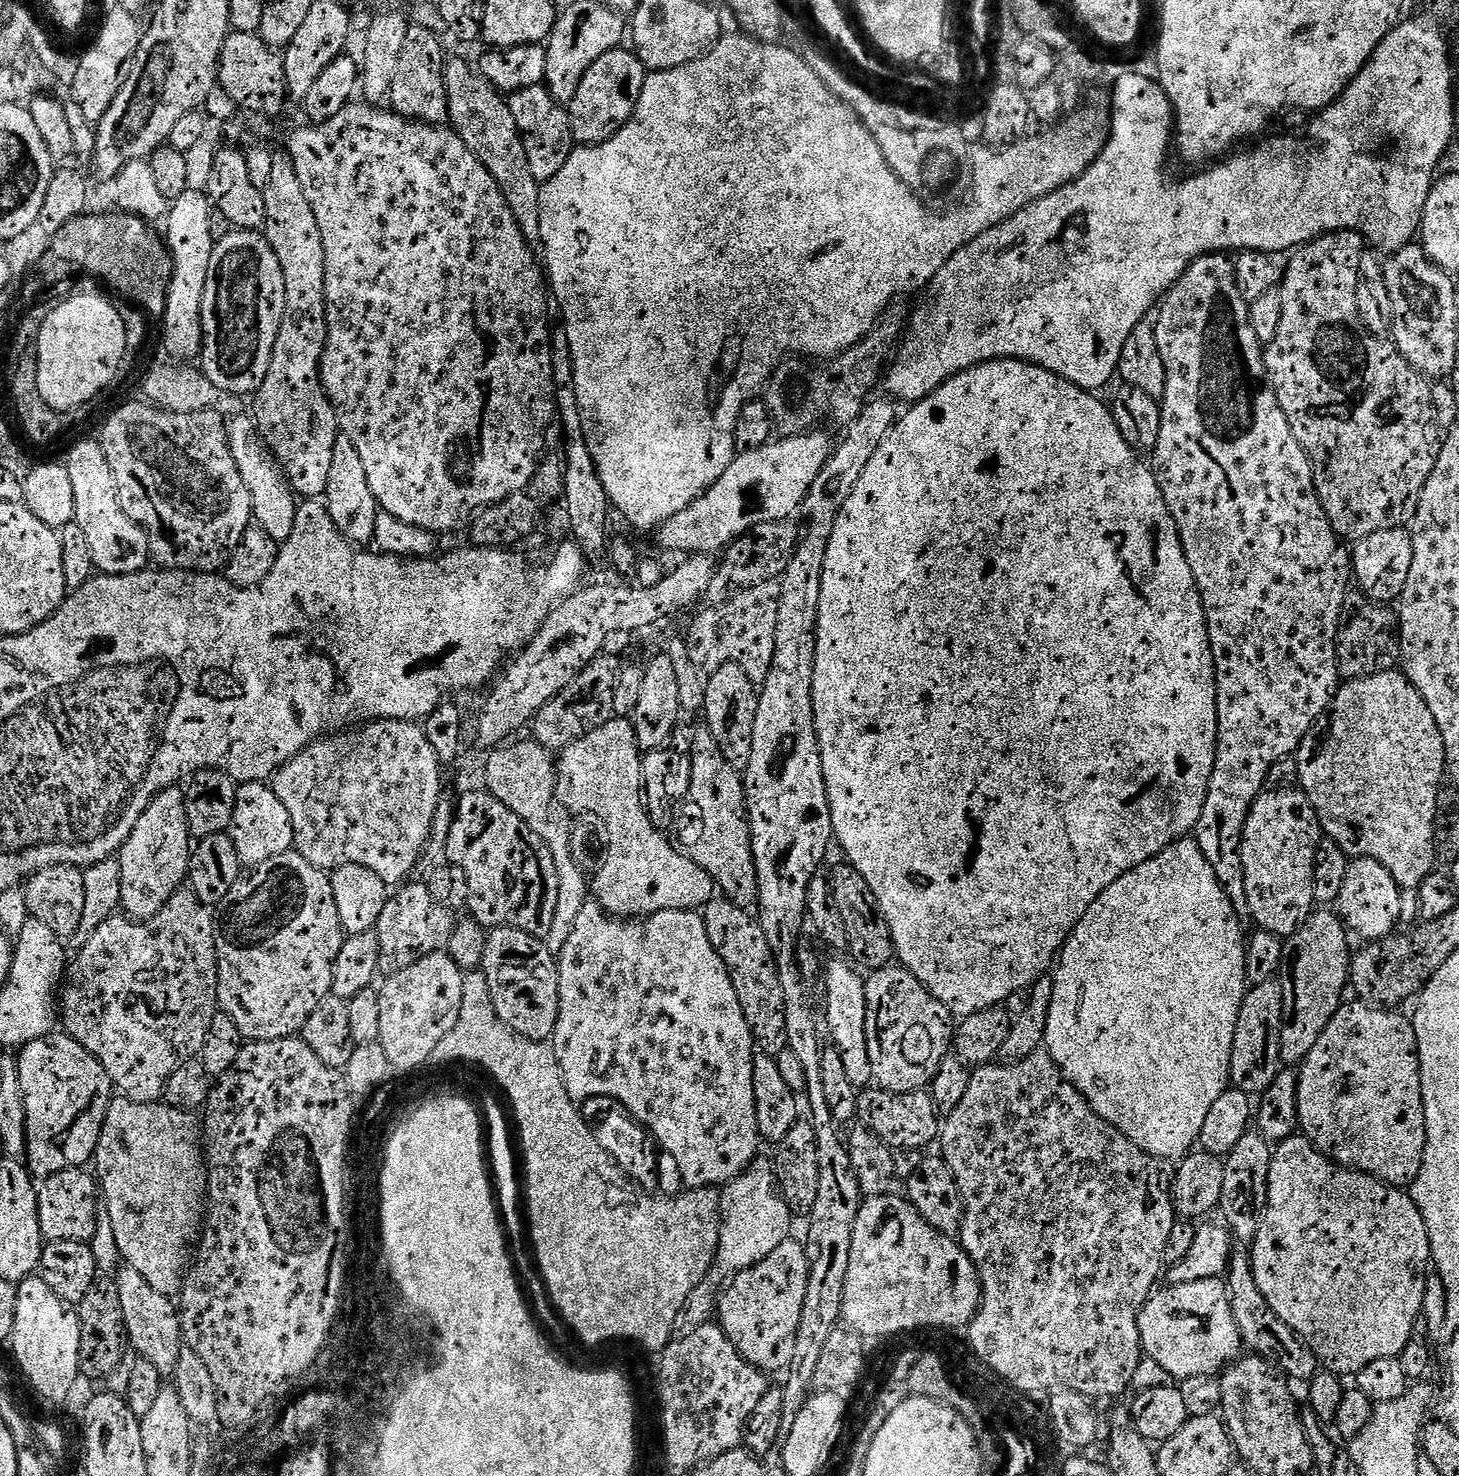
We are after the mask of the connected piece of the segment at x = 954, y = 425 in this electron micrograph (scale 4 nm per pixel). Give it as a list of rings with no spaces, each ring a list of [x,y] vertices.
[[[990,360],[990,361],[988,361],[988,363],[987,363],[987,364],[975,364],[975,366],[973,366],[973,368],[971,368],[971,369],[970,369],[970,370],[966,370],[966,371],[965,371],[965,372],[963,372],[963,373],[962,373],[962,374],[958,374],[958,375],[957,375],[957,376],[955,376],[955,377],[954,377],[954,378],[950,378],[950,379],[949,379],[949,380],[948,380],[948,381],[946,381],[946,383],[945,383],[945,384],[944,384],[944,385],[943,385],[943,386],[942,386],[942,387],[940,387],[940,388],[939,388],[939,389],[938,389],[938,390],[934,390],[934,391],[933,391],[933,392],[931,392],[931,393],[930,393],[930,395],[928,395],[928,396],[927,396],[927,398],[926,398],[926,399],[924,399],[924,400],[919,400],[919,401],[917,401],[917,402],[916,402],[916,403],[913,403],[913,404],[912,404],[912,405],[911,405],[911,407],[909,407],[909,408],[908,408],[908,409],[910,409],[910,410],[909,410],[909,412],[908,412],[908,413],[906,413],[906,414],[905,414],[905,416],[904,416],[904,413],[903,413],[903,415],[901,415],[901,416],[900,416],[900,417],[899,417],[899,419],[897,419],[897,421],[896,421],[896,423],[895,423],[895,424],[893,424],[893,426],[892,426],[892,428],[891,428],[891,429],[890,429],[890,431],[888,431],[888,433],[887,433],[887,434],[886,434],[886,438],[882,438],[882,446],[878,446],[878,450],[877,450],[877,452],[875,452],[875,454],[873,454],[873,456],[872,456],[872,457],[871,457],[871,458],[870,458],[870,462],[866,462],[866,470],[862,470],[862,478],[858,478],[858,486],[854,486],[854,490],[853,490],[853,491],[852,491],[852,493],[851,493],[851,494],[850,494],[850,498],[846,498],[846,502],[845,502],[845,503],[844,503],[844,505],[843,505],[843,506],[842,506],[842,510],[841,510],[841,511],[840,511],[840,513],[839,513],[839,514],[838,514],[838,518],[837,518],[837,519],[836,519],[836,521],[835,521],[835,522],[834,522],[834,530],[833,530],[833,531],[832,531],[832,533],[831,533],[831,534],[830,534],[830,542],[829,542],[829,543],[828,543],[828,545],[827,545],[827,546],[826,546],[826,562],[825,562],[825,563],[824,563],[824,569],[823,569],[823,570],[822,570],[822,594],[821,594],[821,595],[820,595],[820,613],[819,613],[819,614],[818,614],[818,626],[817,626],[817,627],[816,627],[816,657],[815,657],[815,658],[814,658],[814,678],[813,678],[813,679],[812,679],[812,705],[813,705],[813,706],[814,706],[814,722],[815,722],[815,723],[816,723],[816,737],[817,737],[817,738],[818,738],[818,742],[819,742],[819,743],[820,743],[820,757],[821,757],[821,758],[822,758],[822,774],[823,774],[823,775],[824,775],[824,781],[825,781],[825,782],[826,782],[826,794],[827,794],[827,795],[828,795],[828,801],[829,801],[829,802],[830,802],[830,814],[831,814],[831,815],[832,815],[832,835],[833,835],[833,837],[834,837],[834,840],[835,840],[835,843],[836,843],[836,844],[837,844],[837,845],[838,845],[838,848],[839,848],[839,844],[840,844],[840,848],[841,848],[841,850],[842,850],[842,851],[844,851],[844,852],[845,852],[845,854],[846,854],[846,855],[848,855],[848,856],[845,856],[845,857],[846,857],[846,860],[847,860],[847,863],[850,863],[850,864],[852,864],[852,865],[853,865],[853,866],[854,866],[854,867],[856,867],[856,869],[857,869],[857,870],[858,870],[858,874],[862,874],[862,878],[866,878],[866,882],[867,882],[867,883],[868,883],[868,885],[869,885],[869,886],[870,886],[870,890],[874,890],[874,898],[878,898],[878,906],[879,906],[879,907],[880,907],[880,909],[881,909],[881,910],[882,910],[882,914],[883,914],[883,915],[884,915],[884,917],[885,917],[885,918],[886,918],[886,922],[887,922],[887,923],[888,923],[888,925],[889,925],[889,926],[890,926],[890,934],[891,934],[891,935],[892,935],[892,941],[893,941],[893,942],[894,942],[894,946],[895,946],[895,947],[896,947],[896,955],[895,955],[895,959],[896,959],[896,960],[897,960],[897,961],[899,961],[899,963],[900,963],[900,964],[901,964],[901,965],[903,965],[903,967],[905,967],[905,968],[907,968],[907,970],[908,970],[908,972],[909,972],[909,973],[910,973],[910,974],[914,974],[914,978],[918,978],[918,982],[922,982],[922,986],[926,986],[926,990],[930,990],[930,994],[934,994],[934,998],[938,998],[938,1002],[942,1002],[942,1006],[946,1006],[946,1010],[950,1010],[950,1011],[951,1011],[951,1012],[952,1012],[952,1015],[953,1015],[953,1017],[956,1017],[956,1018],[963,1018],[963,1017],[966,1017],[966,1016],[968,1016],[968,1015],[972,1015],[972,1014],[976,1014],[976,1013],[978,1013],[978,1012],[979,1012],[979,1011],[980,1011],[980,1010],[986,1010],[986,1009],[987,1009],[987,1008],[988,1008],[988,1007],[994,1007],[994,1006],[996,1006],[996,1005],[1003,1005],[1003,1004],[1004,1004],[1004,1003],[1005,1003],[1005,1002],[1006,1002],[1006,1001],[1008,1001],[1008,1000],[1009,1000],[1009,998],[1011,998],[1011,996],[1015,996],[1015,995],[1017,995],[1017,994],[1020,994],[1020,993],[1023,993],[1023,992],[1024,992],[1024,991],[1025,991],[1025,990],[1028,990],[1028,989],[1031,989],[1031,987],[1032,987],[1032,985],[1033,985],[1033,984],[1035,984],[1035,983],[1036,983],[1036,981],[1038,981],[1038,980],[1041,980],[1041,979],[1042,979],[1042,977],[1044,977],[1044,976],[1045,976],[1045,974],[1046,974],[1046,973],[1047,973],[1047,972],[1048,972],[1048,971],[1049,971],[1049,969],[1051,969],[1051,968],[1052,968],[1052,967],[1053,967],[1053,965],[1055,965],[1055,963],[1056,963],[1056,961],[1057,961],[1057,959],[1058,959],[1058,957],[1059,957],[1059,955],[1060,955],[1060,950],[1061,950],[1061,948],[1063,948],[1063,947],[1064,947],[1064,944],[1065,944],[1065,943],[1066,943],[1066,942],[1067,942],[1067,941],[1068,941],[1068,935],[1070,935],[1070,934],[1071,934],[1071,933],[1072,933],[1072,931],[1073,931],[1073,930],[1074,930],[1074,929],[1076,929],[1076,927],[1077,927],[1077,926],[1078,926],[1078,922],[1079,922],[1079,921],[1080,921],[1080,919],[1081,919],[1081,918],[1082,918],[1082,914],[1086,914],[1086,910],[1090,910],[1090,906],[1091,906],[1091,905],[1092,905],[1092,903],[1094,903],[1094,901],[1096,901],[1096,899],[1097,899],[1097,898],[1098,898],[1098,894],[1102,894],[1102,890],[1106,890],[1106,886],[1110,886],[1110,885],[1111,885],[1111,884],[1113,884],[1113,883],[1114,883],[1114,882],[1118,882],[1118,878],[1122,878],[1122,874],[1126,874],[1126,873],[1127,873],[1127,872],[1129,872],[1129,871],[1130,871],[1130,870],[1134,870],[1134,866],[1142,866],[1142,862],[1146,862],[1146,861],[1147,861],[1147,860],[1149,860],[1149,859],[1150,859],[1150,858],[1154,858],[1154,857],[1155,857],[1155,856],[1156,856],[1156,855],[1157,855],[1157,854],[1159,854],[1159,853],[1160,853],[1160,852],[1161,852],[1161,851],[1162,851],[1162,850],[1166,850],[1166,846],[1170,846],[1170,845],[1171,845],[1171,844],[1172,844],[1172,843],[1174,843],[1174,841],[1175,841],[1175,840],[1183,840],[1183,839],[1185,839],[1185,837],[1187,837],[1187,836],[1188,836],[1188,835],[1189,835],[1189,834],[1192,834],[1192,833],[1195,833],[1195,831],[1196,831],[1196,823],[1197,823],[1197,822],[1198,822],[1198,818],[1202,818],[1202,806],[1206,806],[1206,794],[1207,794],[1207,793],[1208,793],[1208,783],[1209,783],[1209,782],[1210,782],[1210,778],[1211,778],[1211,777],[1212,777],[1212,771],[1213,771],[1213,770],[1214,770],[1214,762],[1215,762],[1215,761],[1216,761],[1216,735],[1217,735],[1217,734],[1218,734],[1218,714],[1217,714],[1217,713],[1216,713],[1216,667],[1215,667],[1215,666],[1214,666],[1214,658],[1213,658],[1213,657],[1212,657],[1212,651],[1211,651],[1211,650],[1210,650],[1210,642],[1209,642],[1209,641],[1208,641],[1208,620],[1207,620],[1207,618],[1205,618],[1205,617],[1204,617],[1204,603],[1203,603],[1203,602],[1202,602],[1202,601],[1201,601],[1201,600],[1200,600],[1200,592],[1199,592],[1199,590],[1198,590],[1198,589],[1196,589],[1196,583],[1195,583],[1195,582],[1194,582],[1194,574],[1193,574],[1193,573],[1192,573],[1192,571],[1191,571],[1191,570],[1190,570],[1190,562],[1186,562],[1186,554],[1185,554],[1185,553],[1184,553],[1184,551],[1183,551],[1183,550],[1182,550],[1182,542],[1181,542],[1181,541],[1180,541],[1180,531],[1179,531],[1179,530],[1177,530],[1177,529],[1176,529],[1176,523],[1175,523],[1175,522],[1174,522],[1174,518],[1173,518],[1173,517],[1172,517],[1172,515],[1171,515],[1171,514],[1170,514],[1170,510],[1169,510],[1169,509],[1168,509],[1168,507],[1167,507],[1167,506],[1166,506],[1166,502],[1165,502],[1165,501],[1164,501],[1164,499],[1163,499],[1163,498],[1162,498],[1162,490],[1161,490],[1161,489],[1160,489],[1160,487],[1159,487],[1159,486],[1158,486],[1158,482],[1157,482],[1157,481],[1156,481],[1156,476],[1155,476],[1155,475],[1154,475],[1154,474],[1153,474],[1153,473],[1152,473],[1152,470],[1151,470],[1151,467],[1149,467],[1149,465],[1148,465],[1148,464],[1147,464],[1147,463],[1145,463],[1145,461],[1144,461],[1144,464],[1143,464],[1143,462],[1142,462],[1142,461],[1140,461],[1140,460],[1139,460],[1139,458],[1138,458],[1138,457],[1136,457],[1136,456],[1139,456],[1139,455],[1138,455],[1138,452],[1137,452],[1137,449],[1134,449],[1134,448],[1132,448],[1132,447],[1131,447],[1131,446],[1129,446],[1129,445],[1128,445],[1128,443],[1127,443],[1127,442],[1126,442],[1126,438],[1122,438],[1122,430],[1118,430],[1118,422],[1114,422],[1114,418],[1113,418],[1113,417],[1112,417],[1112,410],[1111,410],[1111,407],[1109,407],[1109,405],[1108,405],[1108,404],[1107,404],[1107,403],[1105,403],[1105,401],[1104,401],[1104,404],[1103,404],[1103,402],[1102,402],[1102,401],[1100,401],[1100,400],[1099,400],[1099,398],[1098,398],[1098,397],[1096,397],[1096,396],[1099,396],[1099,395],[1096,395],[1096,394],[1093,394],[1093,393],[1092,393],[1092,392],[1091,392],[1091,391],[1089,391],[1089,389],[1086,389],[1086,388],[1079,388],[1079,387],[1078,387],[1078,386],[1074,386],[1074,385],[1073,385],[1073,384],[1071,384],[1071,383],[1070,383],[1070,382],[1066,382],[1066,378],[1058,378],[1058,374],[1050,374],[1050,370],[1046,370],[1046,369],[1045,369],[1045,368],[1040,368],[1040,367],[1039,367],[1039,366],[1037,366],[1037,364],[1029,364],[1029,363],[1028,363],[1028,361],[1027,361],[1027,360]]]

